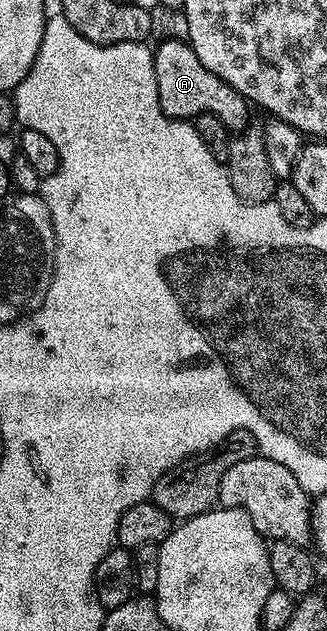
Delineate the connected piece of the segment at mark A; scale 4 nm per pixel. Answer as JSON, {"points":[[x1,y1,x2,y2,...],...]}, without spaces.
{"points":[[160,40,157,45,154,48,152,61,158,82,158,102,161,112,171,116,173,120,186,121,191,121,204,112,214,114,214,118,218,118,222,122,222,126,226,126,229,133,232,134,239,134,249,127,249,100,242,94,238,94,238,90,234,90,234,86,230,86,225,80,218,78,218,74,210,74,210,70,206,70,206,66,202,66,202,62,198,62,198,54,194,54,191,44,182,40]]}

